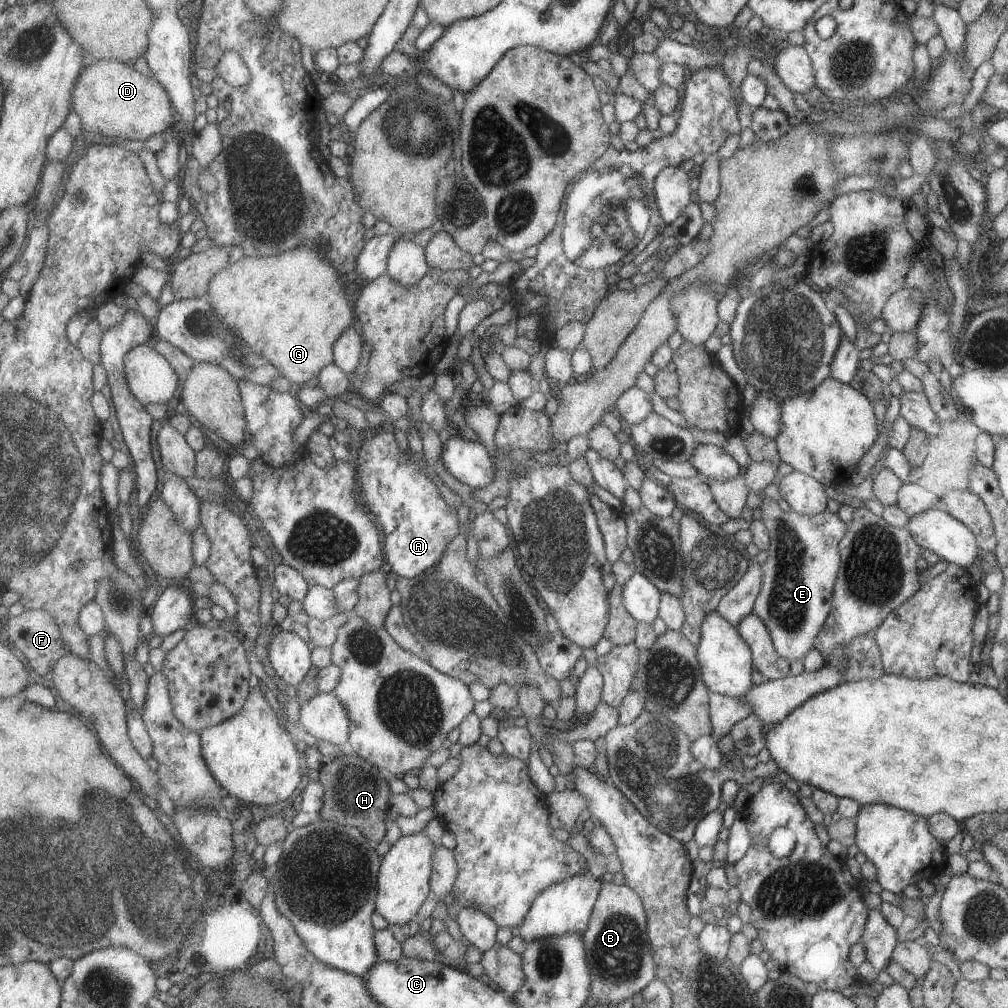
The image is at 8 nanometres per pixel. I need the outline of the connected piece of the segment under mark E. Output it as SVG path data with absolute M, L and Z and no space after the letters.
M767 496L761 499L755 513L765 525L770 545L767 550L768 557L760 565L762 583L752 611L767 627L775 652L779 656L788 661L803 660L807 651L812 648L818 628L831 610L832 586L840 565L838 542L845 534L846 524L837 517L837 513L831 513L827 509L814 515L800 515L791 510L783 511L777 505L777 501Z

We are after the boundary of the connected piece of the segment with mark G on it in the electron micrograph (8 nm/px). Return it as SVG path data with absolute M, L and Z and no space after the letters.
M303 247L301 250L273 258L255 259L243 256L213 277L206 297L222 321L233 329L253 352L274 364L291 384L306 386L311 378L318 377L325 367L335 363L335 343L347 328L357 324L357 317L355 304L351 304L347 298L349 292L345 290L346 283L352 277L348 279L341 275L326 258L327 253L323 253L319 247L315 251L309 247Z

